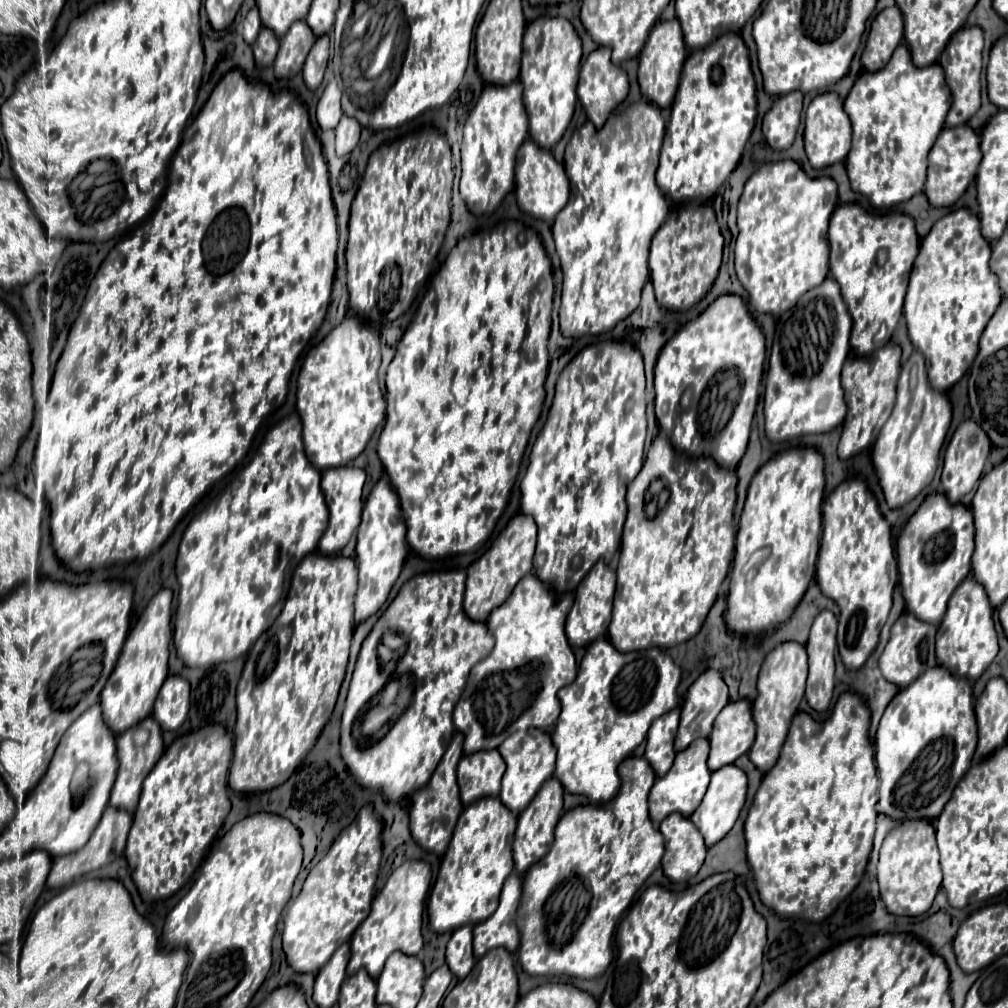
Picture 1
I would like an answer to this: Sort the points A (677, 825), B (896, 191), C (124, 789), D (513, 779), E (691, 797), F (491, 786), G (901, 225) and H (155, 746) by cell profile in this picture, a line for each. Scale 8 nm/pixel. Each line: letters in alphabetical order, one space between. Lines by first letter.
A
B
C H
D
E
F
G

